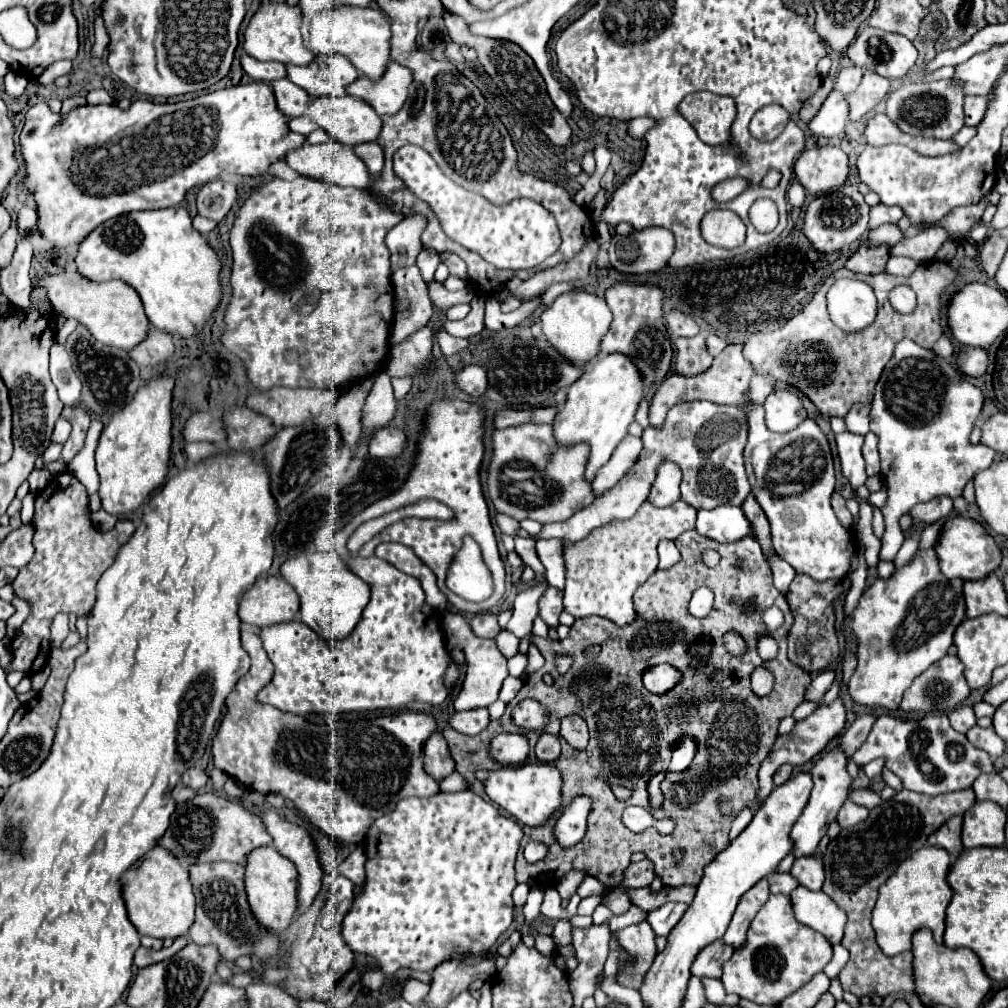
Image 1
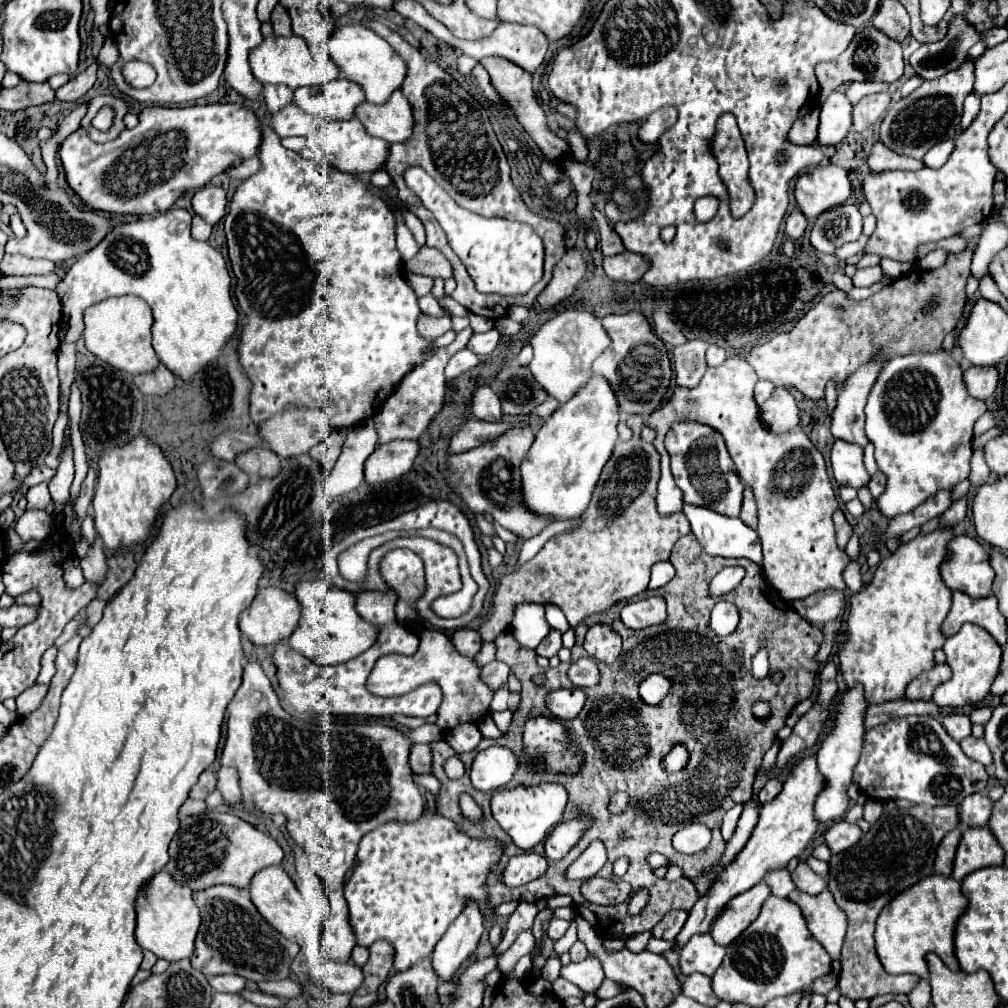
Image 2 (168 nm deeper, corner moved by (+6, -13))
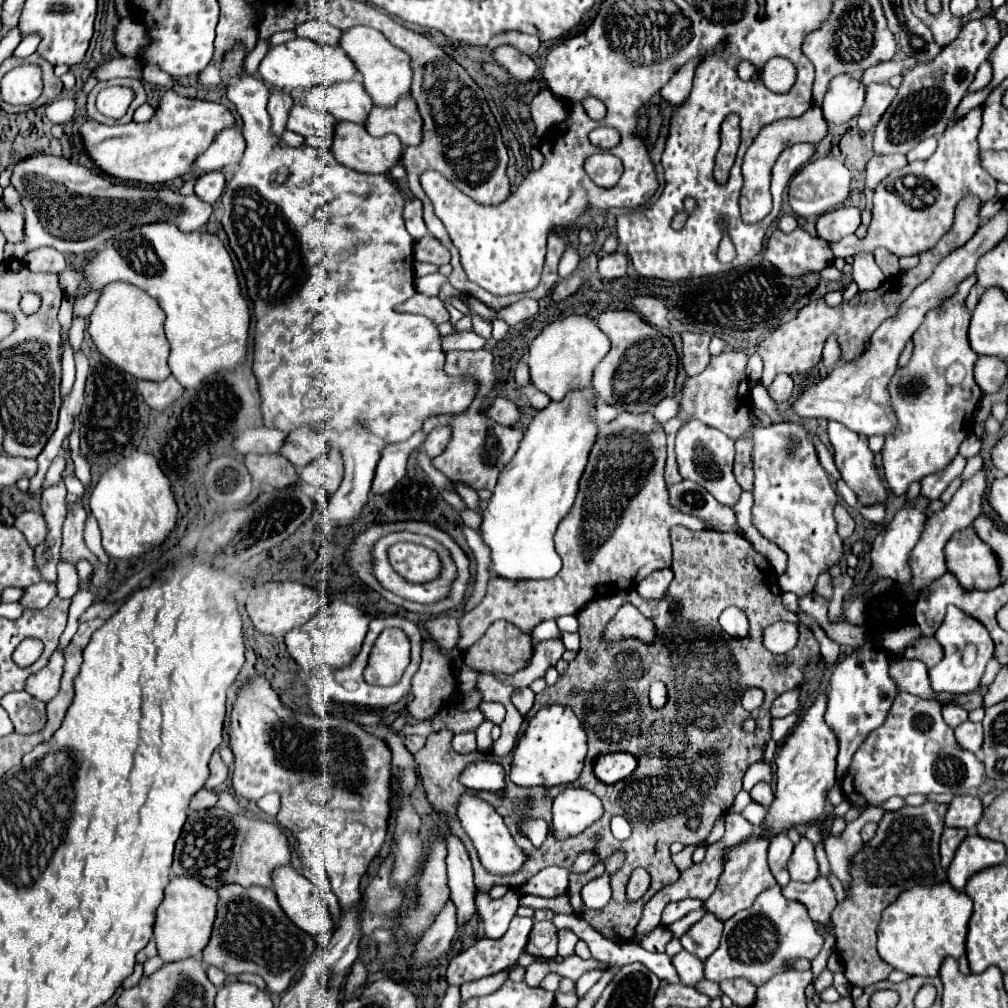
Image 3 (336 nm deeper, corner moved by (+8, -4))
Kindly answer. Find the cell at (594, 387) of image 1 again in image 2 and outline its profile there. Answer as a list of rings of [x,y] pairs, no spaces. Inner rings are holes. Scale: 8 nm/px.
[[[593,376],[585,388],[569,402],[561,404],[541,426],[529,454],[521,462],[527,508],[535,514],[549,514],[555,520],[581,516],[585,506],[589,506],[593,486],[597,486],[597,478],[617,444],[617,424],[619,406],[613,386],[609,386],[605,378]]]

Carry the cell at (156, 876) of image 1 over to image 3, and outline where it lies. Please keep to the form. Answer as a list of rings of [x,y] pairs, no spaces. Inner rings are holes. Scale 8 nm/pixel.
[[[171,877],[171,883],[165,889],[165,899],[157,909],[157,919],[153,927],[159,957],[165,963],[195,957],[205,949],[205,945],[211,939],[217,901],[217,891],[209,889],[201,881],[195,881],[193,877]]]

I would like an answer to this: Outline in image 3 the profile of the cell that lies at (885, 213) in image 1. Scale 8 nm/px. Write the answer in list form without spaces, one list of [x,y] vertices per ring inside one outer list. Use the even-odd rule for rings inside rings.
[[[797,227],[793,233],[773,229],[763,257],[785,277],[801,277],[831,263],[827,241],[809,235],[803,227]]]

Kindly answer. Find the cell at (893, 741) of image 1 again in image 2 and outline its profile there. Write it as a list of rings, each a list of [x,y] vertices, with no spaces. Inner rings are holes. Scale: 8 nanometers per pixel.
[[[903,716],[879,724],[865,734],[853,780],[865,796],[875,800],[905,798],[925,806],[959,806],[965,796],[981,792],[987,786],[987,772],[983,764],[963,754],[961,746],[949,738],[937,718]]]

